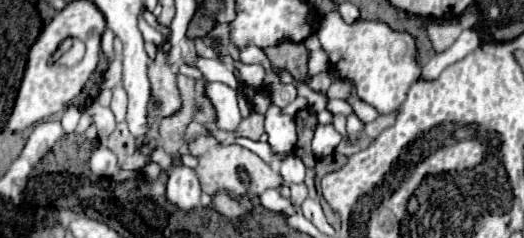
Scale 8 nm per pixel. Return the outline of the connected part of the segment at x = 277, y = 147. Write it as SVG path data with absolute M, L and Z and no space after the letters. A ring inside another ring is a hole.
M271 103L265 111L265 131L275 153L291 151L297 143L295 119L291 115L281 115L281 107L277 107L275 103Z

